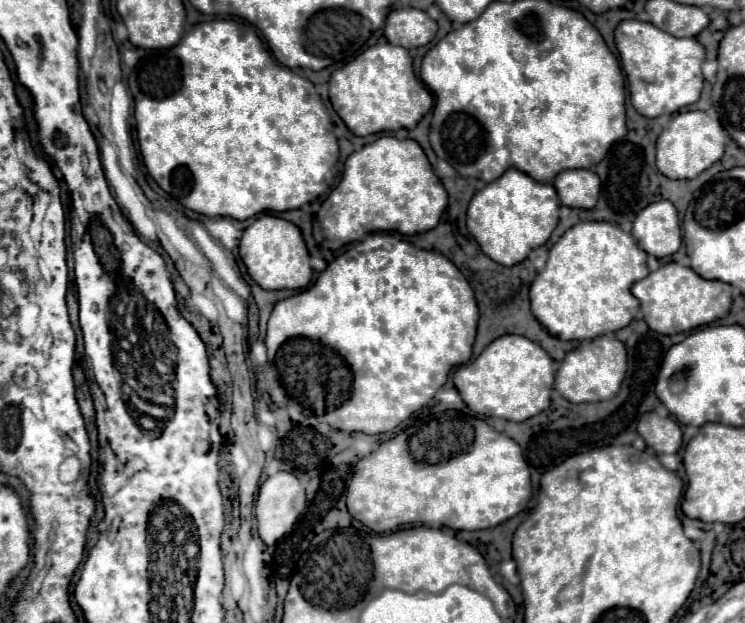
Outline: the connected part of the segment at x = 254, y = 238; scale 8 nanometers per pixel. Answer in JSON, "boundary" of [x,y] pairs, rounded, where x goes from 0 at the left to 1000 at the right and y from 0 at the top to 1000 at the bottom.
{"boundary":[[[353,343],[329,372],[321,388],[321,411],[332,427],[334,443],[356,465],[401,465],[417,453],[415,404],[401,366],[380,350]]]}

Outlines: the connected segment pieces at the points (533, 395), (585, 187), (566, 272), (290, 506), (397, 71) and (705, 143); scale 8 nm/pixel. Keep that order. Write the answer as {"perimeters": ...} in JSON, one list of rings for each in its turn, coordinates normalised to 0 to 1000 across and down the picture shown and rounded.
{"perimeters":[[[[694,536],[662,546],[635,581],[616,587],[608,600],[611,623],[635,661],[689,677],[702,677],[737,652],[742,610],[745,581],[740,571],[723,552]]],[[[758,273],[742,289],[753,327],[764,334],[799,334],[807,308],[807,289],[793,273]]],[[[780,356],[737,401],[732,430],[713,456],[713,498],[753,546],[796,546],[847,517],[847,498],[858,485],[844,462],[868,440],[868,408],[858,401],[847,376],[817,356]]],[[[372,758],[369,764],[361,764],[350,777],[348,799],[342,809],[342,831],[345,831],[345,851],[350,867],[361,876],[369,873],[377,860],[383,860],[393,848],[396,835],[407,819],[409,819],[409,783],[399,770],[399,764],[388,758]]],[[[503,71],[447,116],[442,128],[442,161],[466,205],[479,218],[519,209],[530,212],[536,205],[552,209],[581,170],[579,148],[570,144],[554,116],[549,83],[528,71]]],[[[944,177],[911,180],[882,222],[882,273],[903,289],[928,289],[968,257],[976,215],[962,193]]]]}

